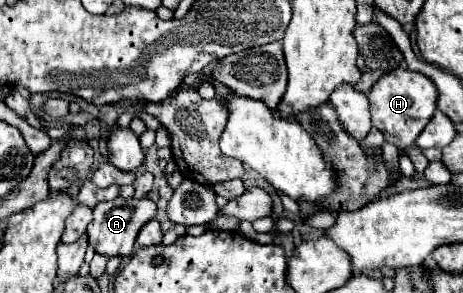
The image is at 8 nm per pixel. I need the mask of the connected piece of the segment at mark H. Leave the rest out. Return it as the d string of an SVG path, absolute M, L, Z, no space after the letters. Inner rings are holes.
M395 69L385 73L369 91L369 111L371 111L371 123L377 127L387 143L397 145L399 149L409 149L419 133L425 129L429 119L435 113L435 85L431 79L427 79L423 73L409 71L409 69Z

